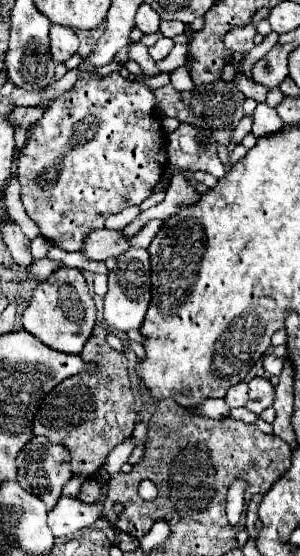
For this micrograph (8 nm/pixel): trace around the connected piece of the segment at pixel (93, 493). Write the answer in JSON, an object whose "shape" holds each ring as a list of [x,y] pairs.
{"shape":[[[89,480],[89,482],[83,482],[77,498],[79,498],[81,502],[97,502],[97,500],[99,500],[99,494],[101,494],[99,482],[97,482],[97,480]]]}

